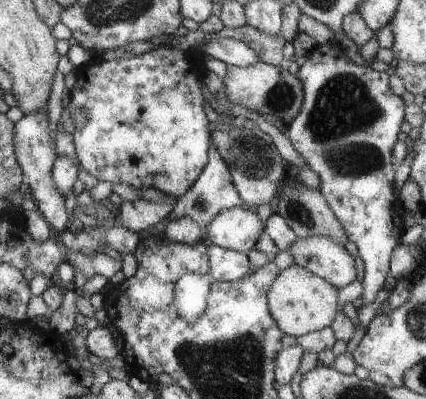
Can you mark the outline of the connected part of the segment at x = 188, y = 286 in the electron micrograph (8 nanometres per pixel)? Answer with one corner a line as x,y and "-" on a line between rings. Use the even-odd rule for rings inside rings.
187,272
176,281
174,305
176,305
178,317
184,319
186,323
195,323
204,315
211,284
214,281
214,277
210,275
212,273

